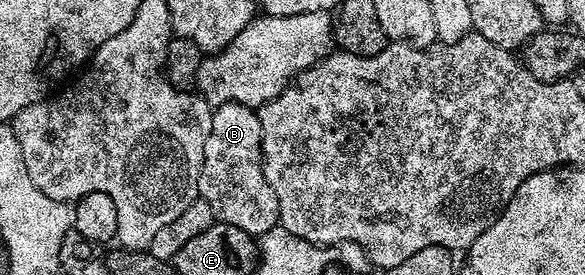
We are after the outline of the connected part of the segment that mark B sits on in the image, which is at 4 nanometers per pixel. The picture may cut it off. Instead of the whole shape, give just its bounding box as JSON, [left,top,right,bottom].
[197,102,279,236]

